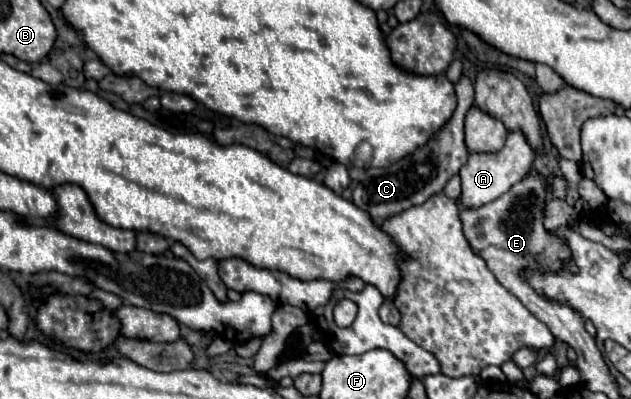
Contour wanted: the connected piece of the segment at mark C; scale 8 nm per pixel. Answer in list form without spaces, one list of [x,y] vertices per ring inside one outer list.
[[[462,76],[454,84],[454,90],[456,90],[456,98],[458,98],[454,114],[424,146],[416,148],[408,156],[404,156],[398,162],[390,164],[388,168],[368,168],[364,180],[356,186],[356,190],[352,194],[352,202],[358,208],[366,210],[374,218],[374,222],[380,224],[384,218],[388,218],[388,216],[392,216],[396,212],[402,212],[402,210],[406,210],[410,206],[422,204],[432,194],[442,192],[444,184],[466,162],[468,148],[464,144],[464,118],[466,118],[466,112],[474,104],[474,86],[472,86],[468,76]]]

